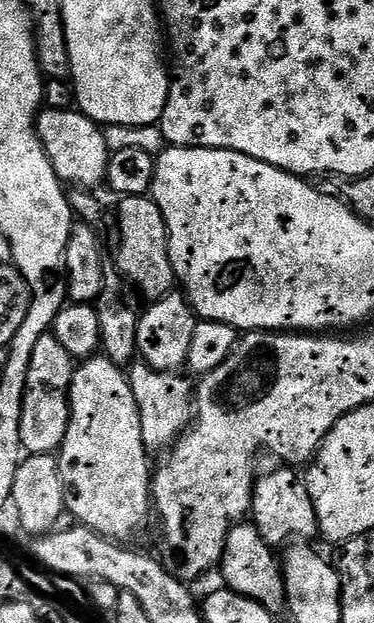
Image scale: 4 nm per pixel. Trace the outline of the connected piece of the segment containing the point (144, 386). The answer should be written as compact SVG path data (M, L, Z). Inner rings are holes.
M147 361L133 362L127 368L128 384L134 393L134 401L138 405L138 417L142 421L142 441L149 452L163 452L171 448L176 440L188 430L194 418L194 383L191 378L183 379L183 374L174 371L159 371Z

